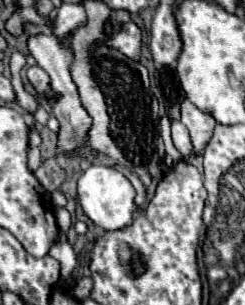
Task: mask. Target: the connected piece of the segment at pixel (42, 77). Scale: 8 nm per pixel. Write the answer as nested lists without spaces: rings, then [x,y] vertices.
[[[39,65],[27,67],[27,79],[29,79],[29,83],[31,83],[37,91],[45,93],[47,97],[53,95],[53,91],[51,91],[51,87],[49,87],[49,75],[47,75]]]

